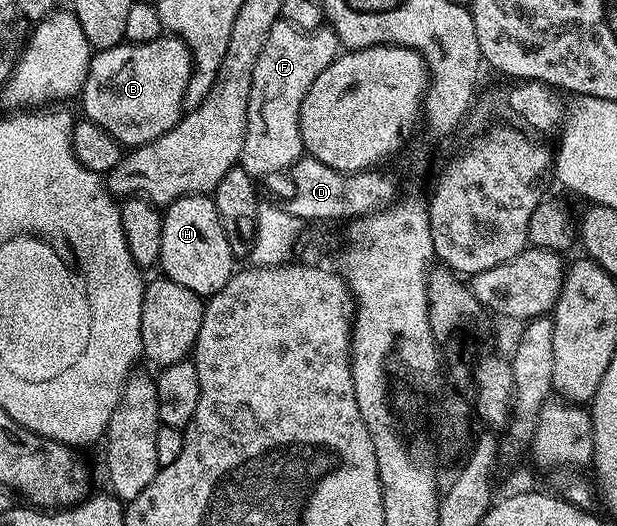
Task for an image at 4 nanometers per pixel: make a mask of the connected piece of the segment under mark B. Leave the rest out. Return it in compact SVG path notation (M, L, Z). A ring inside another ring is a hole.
M162 36L150 42L125 42L115 48L96 51L89 59L89 71L85 87L79 95L79 103L85 109L84 117L99 124L122 147L142 146L175 128L183 113L183 92L187 92L187 80L191 80L193 53L181 38Z

